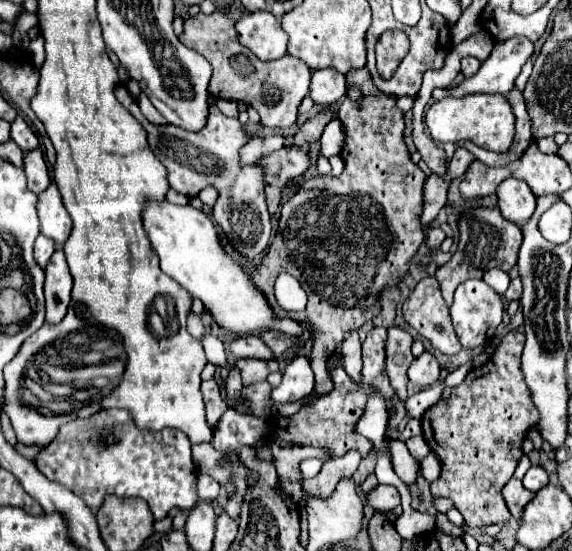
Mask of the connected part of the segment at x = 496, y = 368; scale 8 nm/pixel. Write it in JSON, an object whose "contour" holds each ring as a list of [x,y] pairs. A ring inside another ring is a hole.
{"contour":[[[509,331],[501,339],[501,345],[497,347],[497,351],[483,365],[473,367],[465,377],[465,381],[453,389],[449,401],[439,401],[431,409],[427,409],[427,413],[421,417],[423,437],[429,443],[431,451],[435,451],[443,461],[441,477],[431,483],[431,495],[451,499],[453,505],[463,515],[465,525],[469,527],[485,527],[493,523],[503,525],[511,517],[511,513],[507,511],[505,499],[501,495],[501,489],[513,477],[515,467],[523,457],[521,445],[523,445],[523,439],[527,437],[527,431],[539,421],[539,413],[535,411],[535,405],[529,399],[529,391],[523,381],[523,373],[519,369],[523,343],[525,343],[525,335],[521,331]]]}

